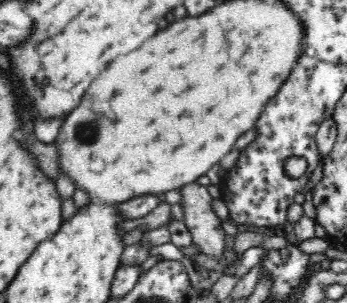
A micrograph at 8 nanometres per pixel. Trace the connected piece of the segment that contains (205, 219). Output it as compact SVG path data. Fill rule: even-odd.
M189 183L180 188L183 207L184 225L189 229L192 242L197 244L202 254L215 257L224 267L225 235L220 219L211 209L213 198L207 191L207 186Z

